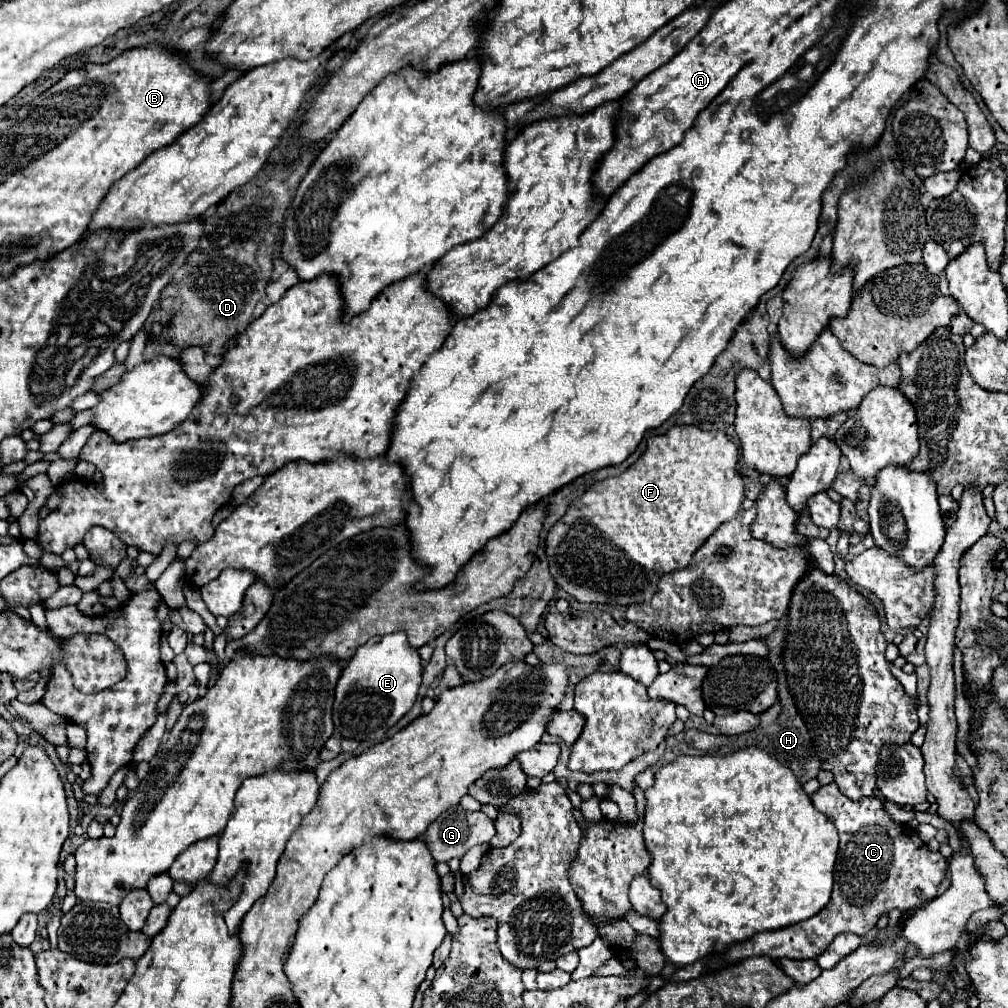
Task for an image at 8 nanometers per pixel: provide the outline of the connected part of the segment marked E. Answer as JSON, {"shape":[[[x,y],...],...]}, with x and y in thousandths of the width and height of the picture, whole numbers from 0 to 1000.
{"shape":[[[402,628],[368,632],[354,644],[348,656],[340,660],[334,676],[330,699],[332,729],[338,733],[378,735],[382,727],[410,701],[418,680],[418,664],[418,652],[414,644],[406,644]]]}

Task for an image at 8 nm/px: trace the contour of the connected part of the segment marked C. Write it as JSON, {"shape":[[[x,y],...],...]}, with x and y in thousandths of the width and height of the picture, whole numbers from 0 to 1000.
{"shape":[[[822,777],[807,787],[805,795],[814,807],[824,811],[834,828],[824,894],[805,912],[771,924],[755,924],[741,934],[727,936],[715,947],[705,945],[701,953],[705,963],[711,963],[719,957],[729,957],[731,953],[747,947],[763,947],[765,951],[813,949],[832,926],[844,924],[858,928],[870,918],[874,908],[880,908],[886,902],[896,904],[912,900],[930,888],[930,882],[939,866],[939,852],[934,846],[924,846],[908,822],[888,816],[876,805],[876,797],[870,791],[844,795],[828,777]]]}

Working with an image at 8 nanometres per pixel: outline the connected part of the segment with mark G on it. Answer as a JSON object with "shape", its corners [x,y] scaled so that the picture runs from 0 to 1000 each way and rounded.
{"shape":[[[451,799],[438,807],[422,824],[422,836],[432,854],[445,854],[449,850],[457,852],[467,840],[485,836],[491,828],[491,816],[479,805],[461,805],[457,799]]]}

